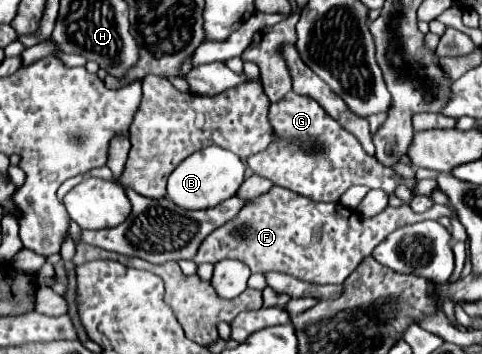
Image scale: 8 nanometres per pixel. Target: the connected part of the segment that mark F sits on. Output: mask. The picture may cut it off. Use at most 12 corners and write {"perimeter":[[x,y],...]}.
{"perimeter":[[273,186],[193,260],[343,284],[393,230],[435,203],[363,218]]}

